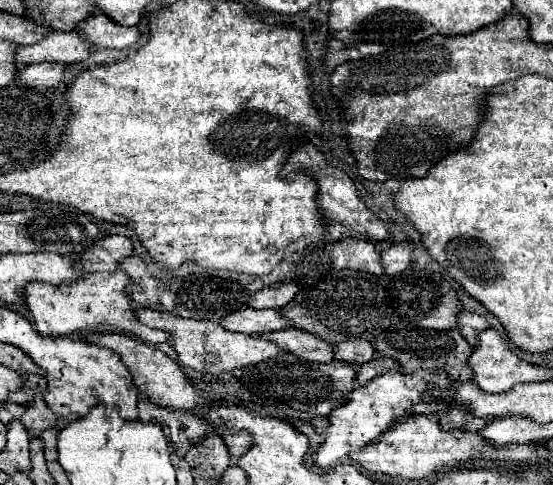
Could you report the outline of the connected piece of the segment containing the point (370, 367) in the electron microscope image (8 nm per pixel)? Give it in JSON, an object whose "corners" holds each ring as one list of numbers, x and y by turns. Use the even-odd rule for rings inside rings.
{"corners":[[374,358,374,360,358,366,356,384,364,386,364,384,368,384,374,376,378,376,378,374,382,374,382,372,388,372,388,370,400,370,398,362,392,360,392,358]]}

